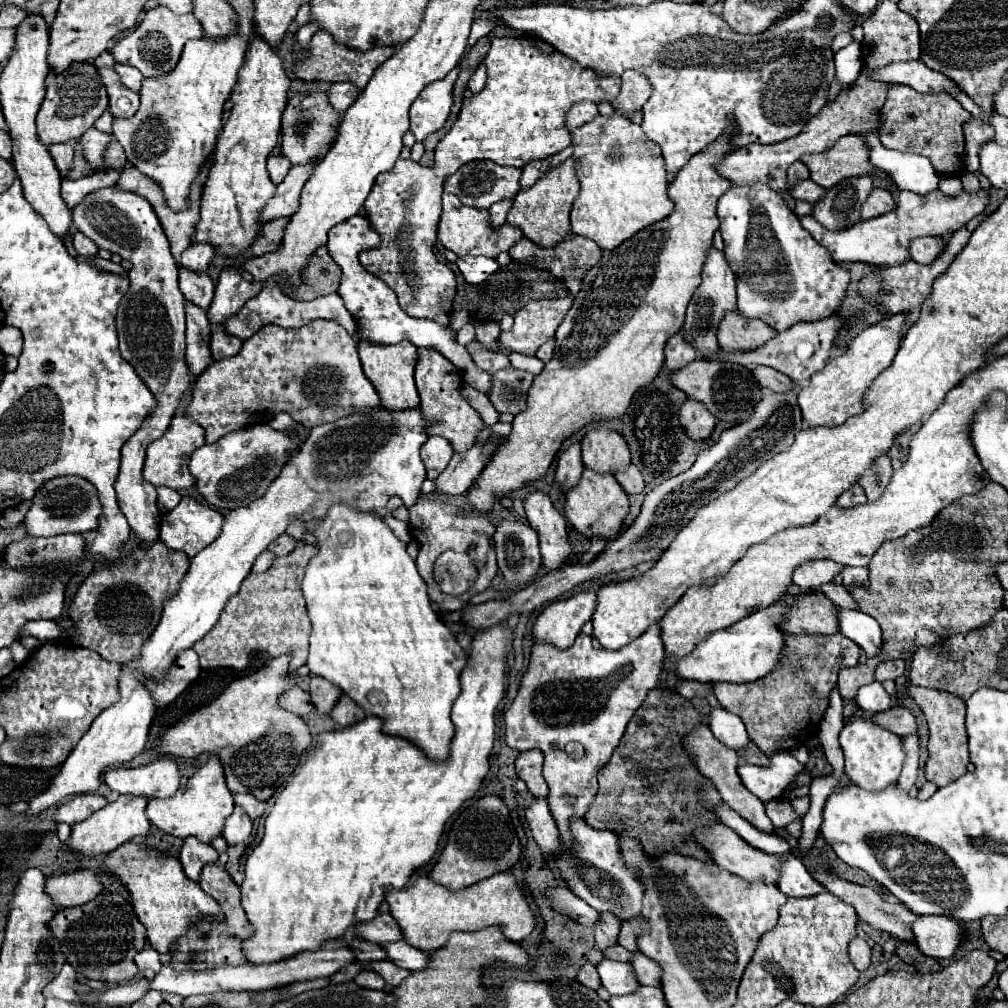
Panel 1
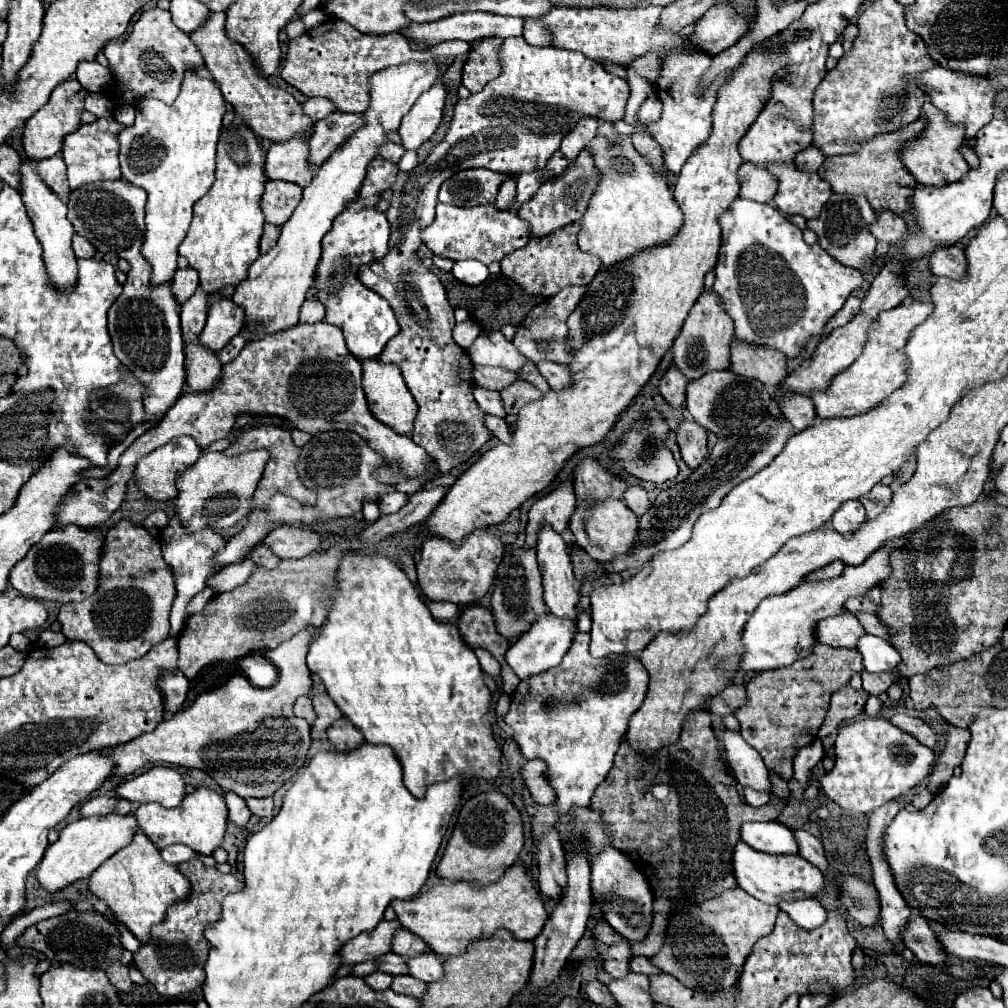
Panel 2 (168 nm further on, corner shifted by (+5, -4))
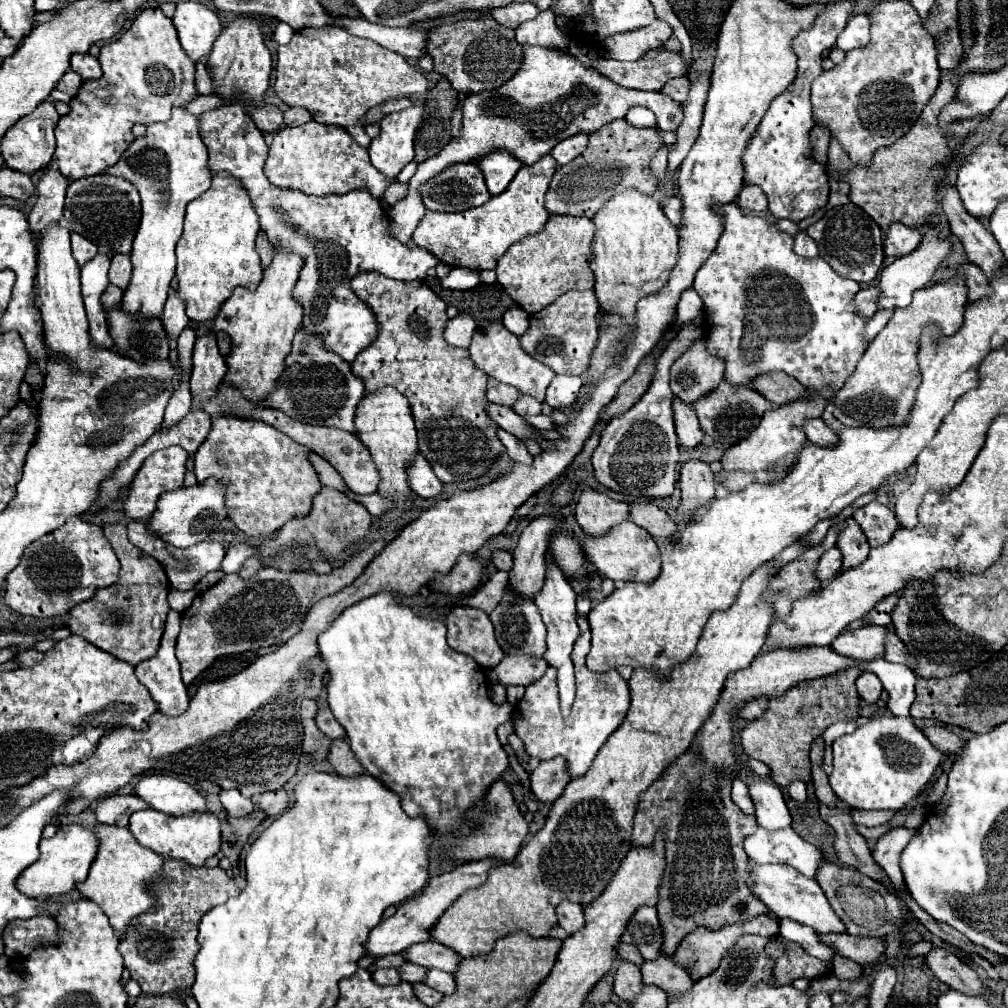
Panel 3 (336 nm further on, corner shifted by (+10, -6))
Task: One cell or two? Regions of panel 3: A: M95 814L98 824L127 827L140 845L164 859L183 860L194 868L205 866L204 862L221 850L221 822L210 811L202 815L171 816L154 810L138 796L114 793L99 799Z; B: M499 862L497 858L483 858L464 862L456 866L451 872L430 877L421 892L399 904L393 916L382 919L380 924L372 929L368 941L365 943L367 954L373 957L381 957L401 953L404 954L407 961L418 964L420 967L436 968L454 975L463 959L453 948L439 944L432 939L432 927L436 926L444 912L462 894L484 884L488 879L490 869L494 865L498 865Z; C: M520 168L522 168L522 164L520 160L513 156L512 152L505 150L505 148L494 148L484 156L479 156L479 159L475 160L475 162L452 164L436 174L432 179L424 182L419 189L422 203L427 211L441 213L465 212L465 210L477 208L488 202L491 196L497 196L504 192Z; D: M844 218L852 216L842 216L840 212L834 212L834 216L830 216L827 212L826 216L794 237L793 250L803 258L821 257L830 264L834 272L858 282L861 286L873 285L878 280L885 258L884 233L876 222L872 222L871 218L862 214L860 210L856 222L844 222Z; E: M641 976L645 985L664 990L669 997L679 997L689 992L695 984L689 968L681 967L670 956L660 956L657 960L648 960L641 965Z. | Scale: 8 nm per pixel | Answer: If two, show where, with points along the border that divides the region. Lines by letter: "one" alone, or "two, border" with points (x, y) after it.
A: two, border (151, 807), (136, 811), (128, 819), (127, 826)
B: two, border (431, 939), (414, 943), (400, 952)
C: two, border (475, 162), (475, 165), (483, 175), (485, 185), (491, 195)
D: two, border (805, 231), (816, 244), (818, 255)
E: one

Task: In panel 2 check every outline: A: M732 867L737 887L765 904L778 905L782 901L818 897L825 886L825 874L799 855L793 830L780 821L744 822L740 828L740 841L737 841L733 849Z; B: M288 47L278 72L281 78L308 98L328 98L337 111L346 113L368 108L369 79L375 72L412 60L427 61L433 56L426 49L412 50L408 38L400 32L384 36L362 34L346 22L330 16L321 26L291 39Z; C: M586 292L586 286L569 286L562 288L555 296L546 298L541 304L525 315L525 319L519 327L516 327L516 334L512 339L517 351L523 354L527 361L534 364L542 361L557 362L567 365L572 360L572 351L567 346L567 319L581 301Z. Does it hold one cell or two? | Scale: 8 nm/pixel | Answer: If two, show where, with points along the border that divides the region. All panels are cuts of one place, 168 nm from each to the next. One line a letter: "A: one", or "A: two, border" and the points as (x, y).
A: two, border (740, 841), (744, 841), (754, 849), (767, 853), (797, 853)
B: one
C: one

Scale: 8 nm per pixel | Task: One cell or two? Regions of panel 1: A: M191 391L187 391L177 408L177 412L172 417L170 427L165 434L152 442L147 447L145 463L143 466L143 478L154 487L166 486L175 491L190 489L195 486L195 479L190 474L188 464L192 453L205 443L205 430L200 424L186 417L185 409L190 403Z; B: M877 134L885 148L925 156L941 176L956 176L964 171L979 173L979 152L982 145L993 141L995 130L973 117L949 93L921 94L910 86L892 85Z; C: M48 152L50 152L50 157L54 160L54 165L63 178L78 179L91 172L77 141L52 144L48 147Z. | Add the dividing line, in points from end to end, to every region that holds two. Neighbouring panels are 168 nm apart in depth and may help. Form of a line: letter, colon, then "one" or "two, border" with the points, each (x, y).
A: one
B: two, border (972, 116), (962, 126), (965, 170)
C: two, border (73, 142), (73, 166), (62, 176)

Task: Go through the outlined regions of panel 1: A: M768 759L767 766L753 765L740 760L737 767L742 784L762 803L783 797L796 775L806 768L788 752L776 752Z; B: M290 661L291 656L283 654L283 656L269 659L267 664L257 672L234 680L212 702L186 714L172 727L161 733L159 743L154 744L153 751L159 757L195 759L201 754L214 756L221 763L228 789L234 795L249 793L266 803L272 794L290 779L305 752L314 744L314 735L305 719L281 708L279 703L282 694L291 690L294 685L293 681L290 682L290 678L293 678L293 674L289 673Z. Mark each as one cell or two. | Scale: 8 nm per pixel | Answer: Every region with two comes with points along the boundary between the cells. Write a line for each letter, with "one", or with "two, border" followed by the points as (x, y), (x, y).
A: one
B: one

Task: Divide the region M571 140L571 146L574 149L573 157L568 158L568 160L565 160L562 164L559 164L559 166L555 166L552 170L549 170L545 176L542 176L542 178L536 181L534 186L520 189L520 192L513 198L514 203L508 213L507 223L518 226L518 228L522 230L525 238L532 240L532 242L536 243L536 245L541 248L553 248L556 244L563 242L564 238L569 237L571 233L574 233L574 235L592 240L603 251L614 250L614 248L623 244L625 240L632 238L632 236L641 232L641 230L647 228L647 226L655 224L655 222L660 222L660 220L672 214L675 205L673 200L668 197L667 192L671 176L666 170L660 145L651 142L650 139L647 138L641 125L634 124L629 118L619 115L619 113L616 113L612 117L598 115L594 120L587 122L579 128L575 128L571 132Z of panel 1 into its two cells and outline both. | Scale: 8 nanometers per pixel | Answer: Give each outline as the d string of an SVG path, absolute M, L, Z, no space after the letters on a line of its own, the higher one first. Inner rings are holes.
M616 113L612 117L598 115L571 132L571 146L576 160L576 174L581 184L580 195L572 205L571 230L574 235L595 242L601 250L614 250L647 226L660 222L674 211L674 202L668 197L671 176L666 170L660 145L651 142L641 125Z
M568 160L549 170L532 187L522 188L516 194L507 223L518 226L525 238L541 248L553 248L571 235L571 211L576 197L580 195L581 184L576 174L576 160Z

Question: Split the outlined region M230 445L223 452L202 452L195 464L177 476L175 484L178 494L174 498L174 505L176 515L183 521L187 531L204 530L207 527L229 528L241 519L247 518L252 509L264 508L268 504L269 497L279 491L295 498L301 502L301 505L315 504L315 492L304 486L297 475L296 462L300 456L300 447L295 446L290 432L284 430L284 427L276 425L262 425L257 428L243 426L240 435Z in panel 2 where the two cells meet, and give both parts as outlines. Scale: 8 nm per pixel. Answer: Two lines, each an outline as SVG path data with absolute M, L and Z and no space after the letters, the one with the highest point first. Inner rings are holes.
M262 425L257 428L243 426L240 435L230 445L224 452L231 456L240 454L243 451L253 451L261 448L266 448L270 452L269 461L250 502L251 509L264 508L268 504L269 497L279 491L295 498L295 500L301 502L301 505L315 504L315 492L304 486L299 479L299 475L297 475L296 462L298 462L300 456L300 447L295 446L290 432L284 430L284 427L277 427L276 425Z
M266 448L253 451L243 451L231 456L223 451L202 452L195 464L185 469L175 480L177 485L177 497L174 498L176 515L183 521L187 531L204 530L207 527L213 529L225 529L235 525L241 519L247 518L252 512L250 502L255 495L259 481L261 481L265 466L270 458L270 452Z

